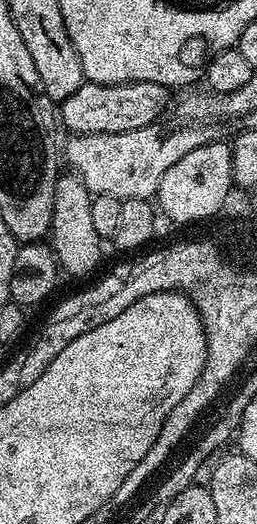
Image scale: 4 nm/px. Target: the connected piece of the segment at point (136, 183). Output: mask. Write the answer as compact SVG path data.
M154 124L147 128L135 128L135 132L107 132L106 134L74 134L63 146L63 158L69 161L68 169L83 180L90 194L112 198L148 198L157 193L159 184L167 172L187 152L210 146L226 137L221 124L185 124L169 126L165 131Z

